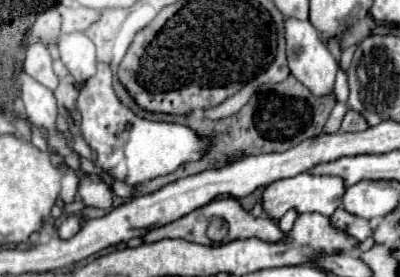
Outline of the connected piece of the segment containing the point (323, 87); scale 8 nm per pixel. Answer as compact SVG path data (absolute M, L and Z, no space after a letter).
M285 17L283 23L285 29L285 41L287 41L287 61L291 73L315 95L327 95L333 89L335 73L337 73L337 61L325 47L325 43L319 39L317 29L313 29L311 21L299 21L293 17Z

